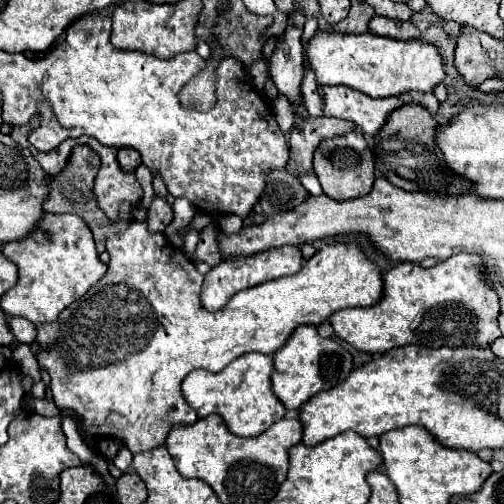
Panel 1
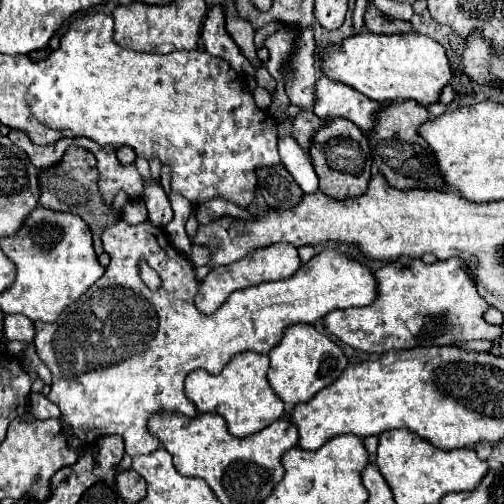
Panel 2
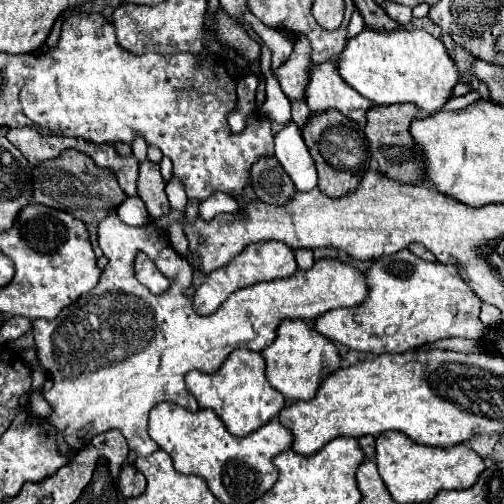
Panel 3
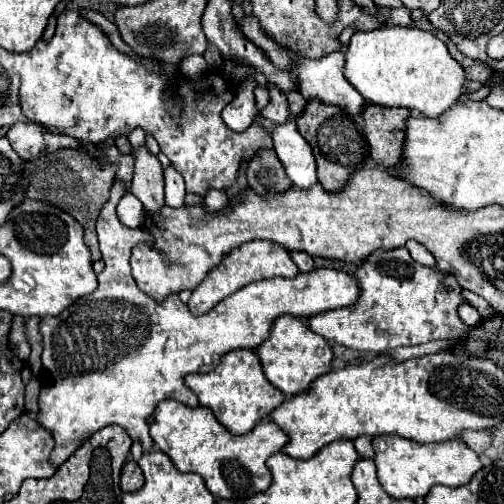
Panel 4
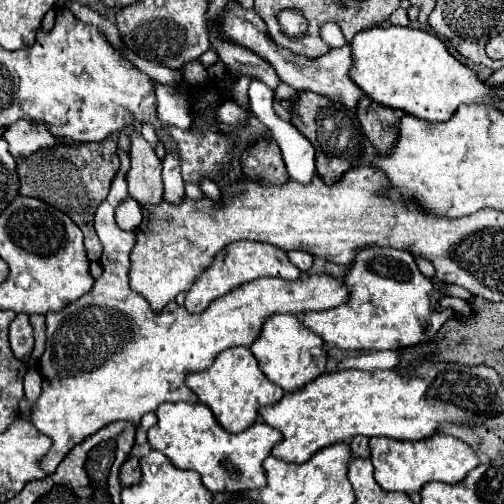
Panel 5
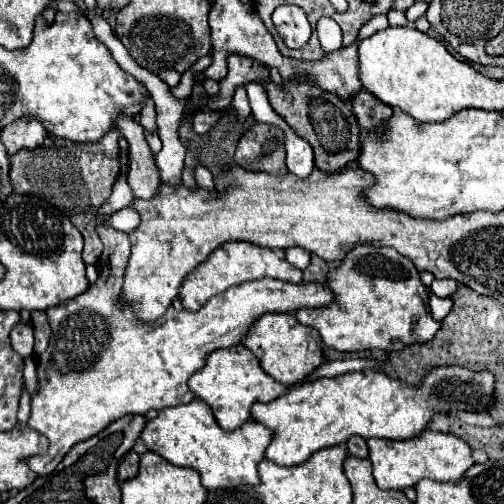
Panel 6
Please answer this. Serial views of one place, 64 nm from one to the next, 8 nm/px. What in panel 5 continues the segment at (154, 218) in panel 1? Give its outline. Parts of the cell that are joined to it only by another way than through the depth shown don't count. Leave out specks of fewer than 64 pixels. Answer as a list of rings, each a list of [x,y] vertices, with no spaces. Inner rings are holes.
[[[124,126],[122,130],[128,134],[132,148],[130,148],[130,172],[126,174],[128,192],[138,204],[158,204],[162,200],[162,164],[156,156],[154,148],[136,132],[134,126]]]

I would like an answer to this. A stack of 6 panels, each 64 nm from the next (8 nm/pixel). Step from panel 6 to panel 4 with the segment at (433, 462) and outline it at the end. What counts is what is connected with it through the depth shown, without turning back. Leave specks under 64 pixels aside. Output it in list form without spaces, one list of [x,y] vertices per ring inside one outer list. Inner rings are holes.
[[[384,434],[384,436],[376,436],[372,440],[372,446],[376,452],[374,462],[378,470],[378,480],[392,498],[426,496],[426,492],[434,484],[446,484],[456,488],[468,484],[474,472],[482,468],[478,454],[472,452],[460,438],[434,442],[434,444],[418,444],[394,434]]]

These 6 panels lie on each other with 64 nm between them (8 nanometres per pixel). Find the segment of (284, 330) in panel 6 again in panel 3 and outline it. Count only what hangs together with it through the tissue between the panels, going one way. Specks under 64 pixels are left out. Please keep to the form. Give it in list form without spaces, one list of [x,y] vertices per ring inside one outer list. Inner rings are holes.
[[[294,318],[282,320],[282,324],[276,330],[274,342],[266,346],[260,354],[266,360],[268,382],[282,396],[286,396],[288,402],[310,400],[316,394],[320,380],[340,368],[340,356],[336,346],[328,338],[318,334],[310,324],[306,324],[304,320],[294,320]]]

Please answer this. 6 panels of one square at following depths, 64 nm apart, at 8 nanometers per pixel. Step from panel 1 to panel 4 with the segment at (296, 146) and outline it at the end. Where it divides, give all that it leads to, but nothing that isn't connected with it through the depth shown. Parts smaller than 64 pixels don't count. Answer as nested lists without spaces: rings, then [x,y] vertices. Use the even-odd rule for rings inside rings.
[[[288,90],[288,92],[284,92],[284,94],[286,94],[286,98],[288,98],[288,106],[290,106],[292,116],[302,114],[302,110],[304,110],[304,106],[306,106],[304,96],[300,96],[296,90]]]

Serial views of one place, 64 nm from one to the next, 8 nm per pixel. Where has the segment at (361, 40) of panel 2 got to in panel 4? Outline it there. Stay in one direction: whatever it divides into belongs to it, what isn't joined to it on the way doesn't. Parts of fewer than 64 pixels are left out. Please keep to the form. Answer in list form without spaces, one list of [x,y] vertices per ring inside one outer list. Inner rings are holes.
[[[386,24],[382,28],[370,30],[370,32],[356,32],[350,38],[350,44],[346,48],[346,66],[344,76],[348,82],[372,104],[390,106],[390,108],[408,108],[414,110],[426,118],[440,118],[448,108],[452,108],[460,96],[470,94],[466,86],[466,72],[464,68],[448,54],[448,48],[442,40],[438,40],[432,32],[420,30],[420,28],[402,28]]]

